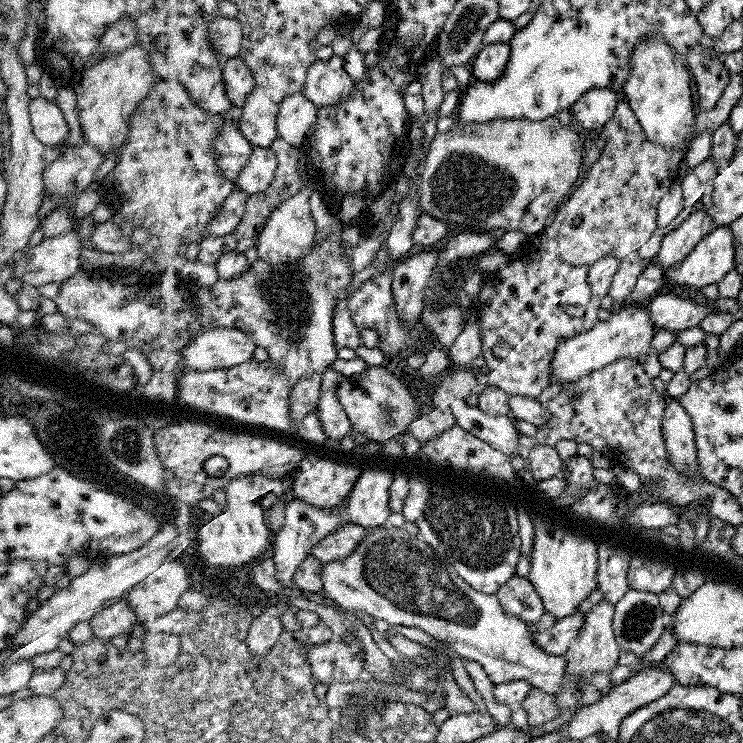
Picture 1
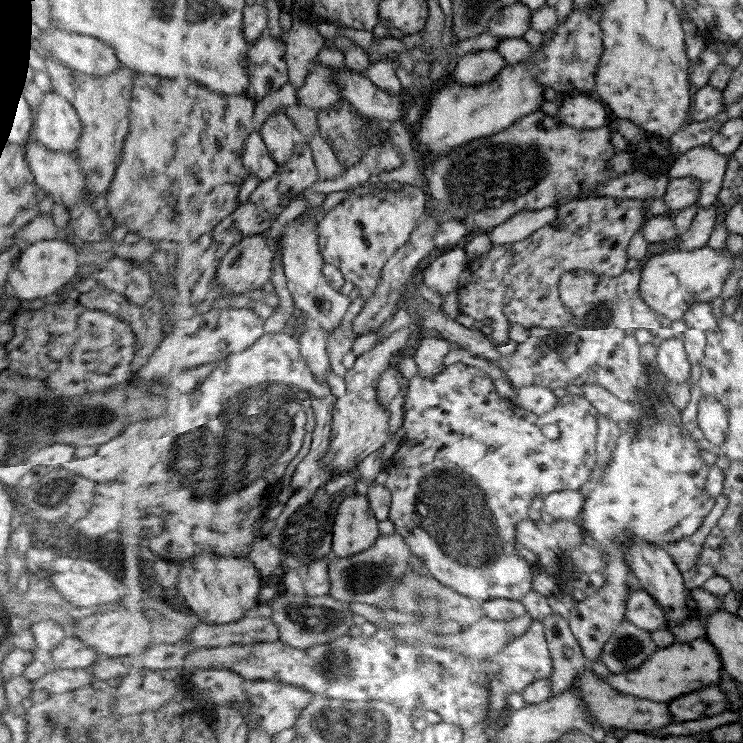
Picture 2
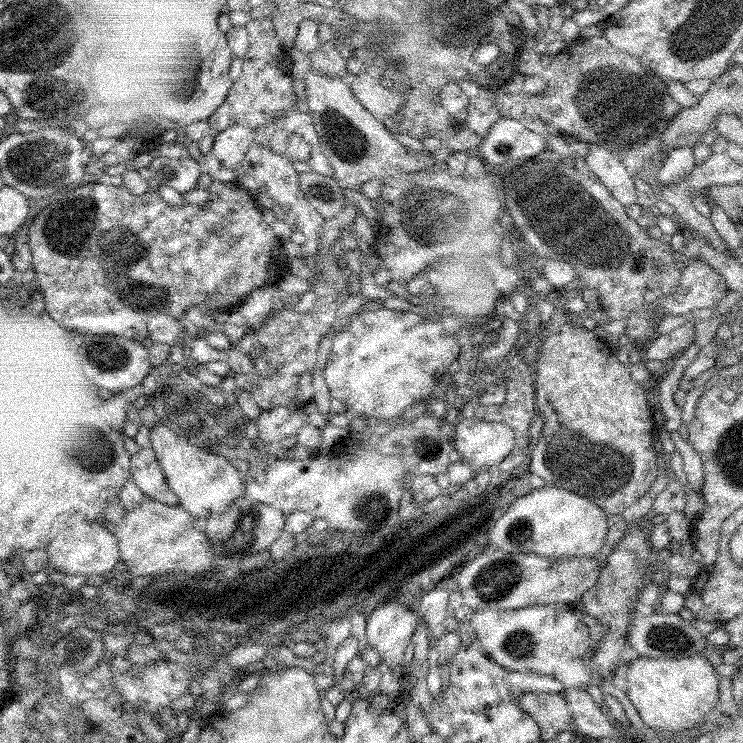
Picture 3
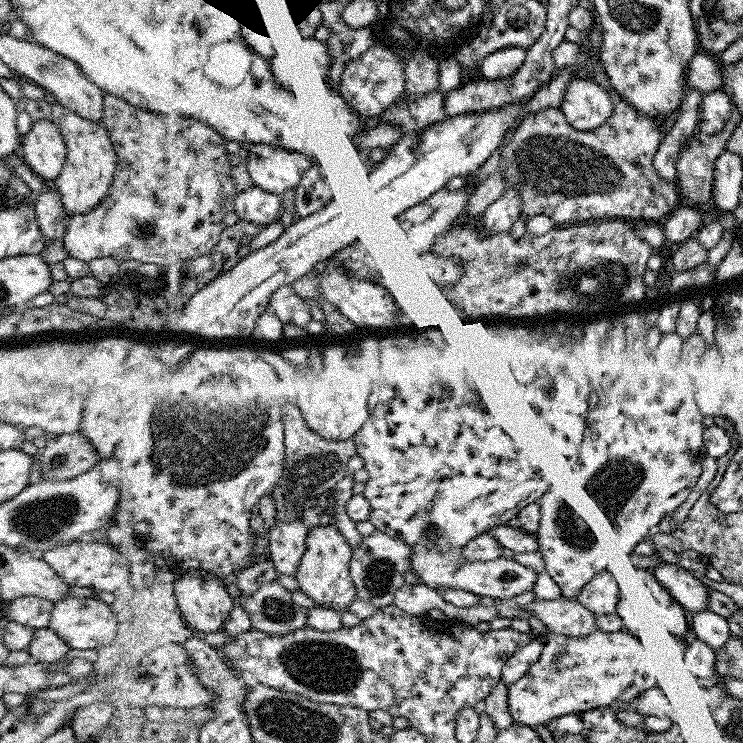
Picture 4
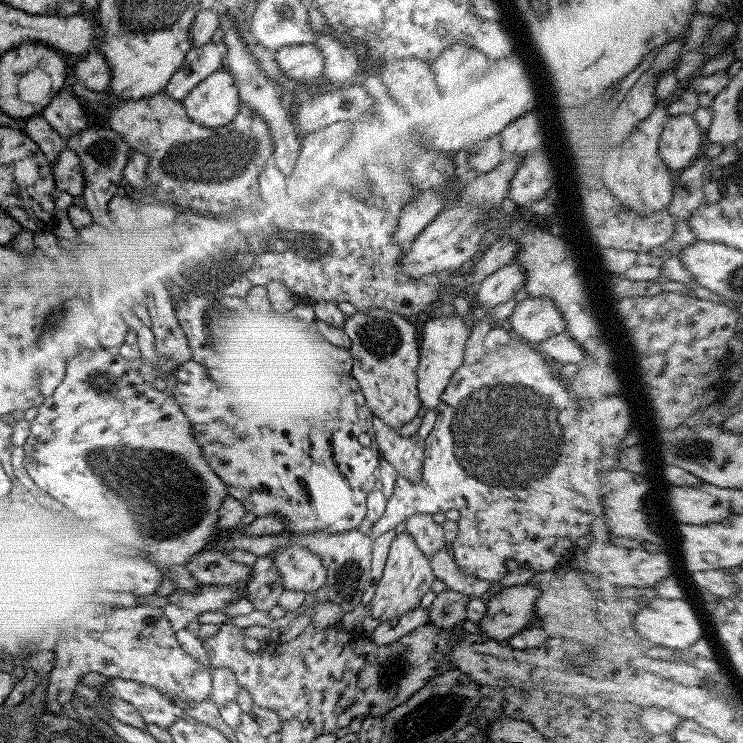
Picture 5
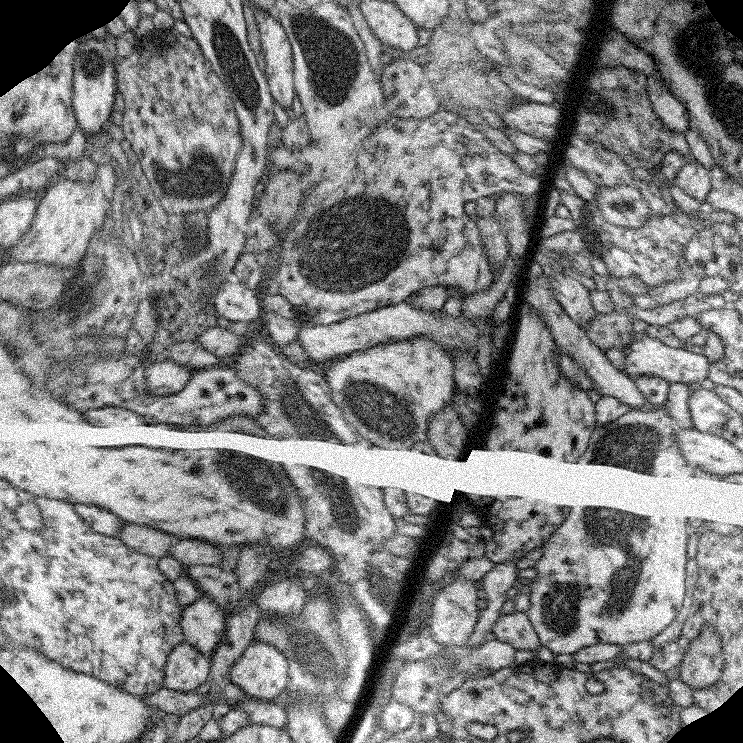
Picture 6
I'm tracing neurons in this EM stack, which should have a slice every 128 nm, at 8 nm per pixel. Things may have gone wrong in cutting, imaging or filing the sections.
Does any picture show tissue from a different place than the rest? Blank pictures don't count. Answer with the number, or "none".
3

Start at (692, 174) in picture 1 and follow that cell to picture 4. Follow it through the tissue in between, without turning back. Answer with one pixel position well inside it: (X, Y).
(682, 225)

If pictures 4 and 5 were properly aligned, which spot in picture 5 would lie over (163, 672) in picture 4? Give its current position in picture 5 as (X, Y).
(569, 663)

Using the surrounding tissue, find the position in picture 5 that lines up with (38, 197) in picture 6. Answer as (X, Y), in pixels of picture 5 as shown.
(682, 172)

